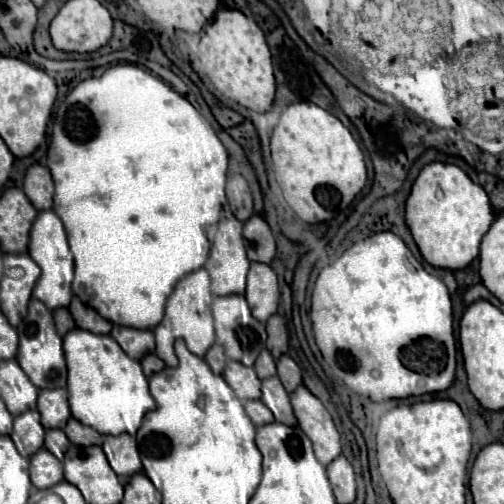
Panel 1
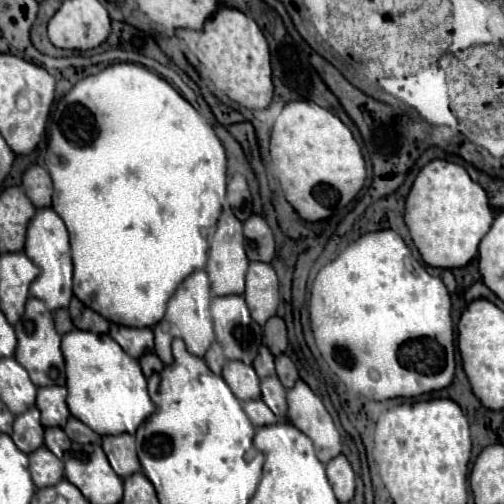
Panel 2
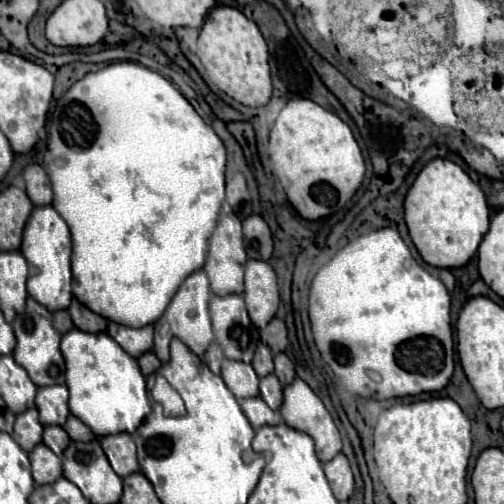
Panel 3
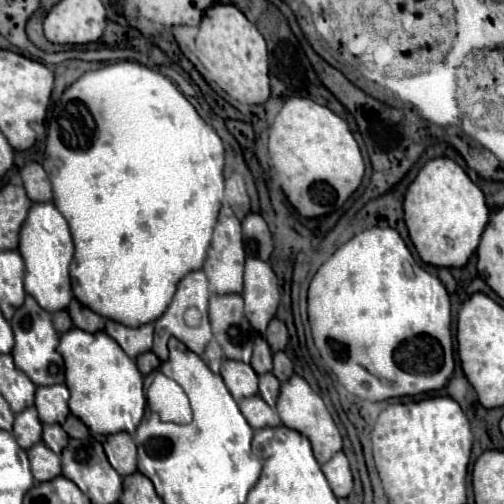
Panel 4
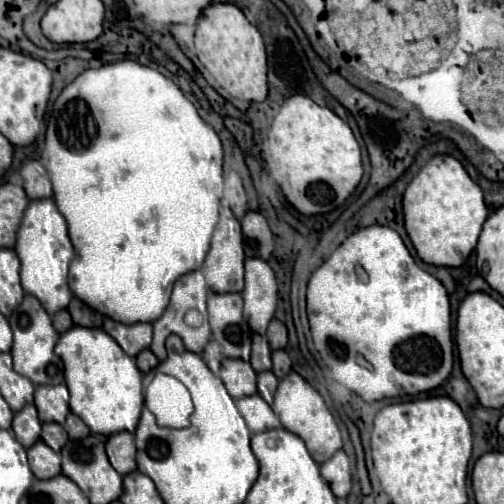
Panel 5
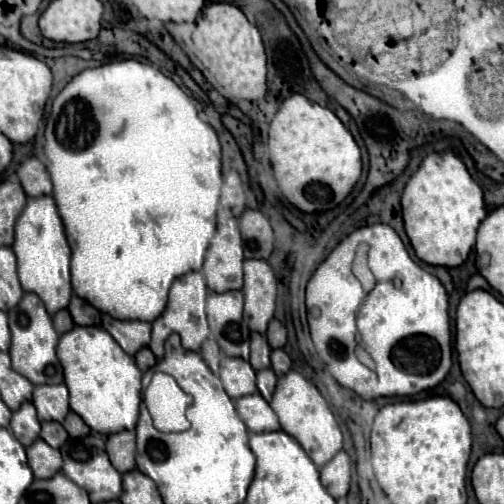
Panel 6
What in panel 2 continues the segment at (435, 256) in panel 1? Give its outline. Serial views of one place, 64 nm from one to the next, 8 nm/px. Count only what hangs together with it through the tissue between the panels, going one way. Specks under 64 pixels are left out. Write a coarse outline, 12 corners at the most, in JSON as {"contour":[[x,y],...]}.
{"contour":[[432,160],[404,218],[428,266],[462,268],[494,213],[462,166]]}

